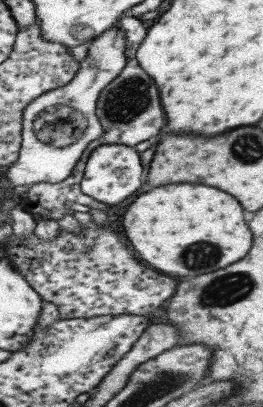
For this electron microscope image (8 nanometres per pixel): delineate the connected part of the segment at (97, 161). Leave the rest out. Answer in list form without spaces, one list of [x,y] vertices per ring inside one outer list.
[[[109,143],[97,147],[91,157],[88,157],[86,172],[82,181],[85,194],[103,201],[107,205],[121,205],[123,201],[137,195],[139,187],[143,185],[143,163],[139,153],[133,147]]]

